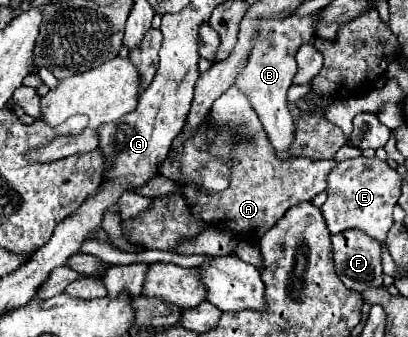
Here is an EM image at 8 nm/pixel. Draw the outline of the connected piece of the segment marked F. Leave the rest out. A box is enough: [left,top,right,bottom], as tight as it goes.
[331,231,383,293]

